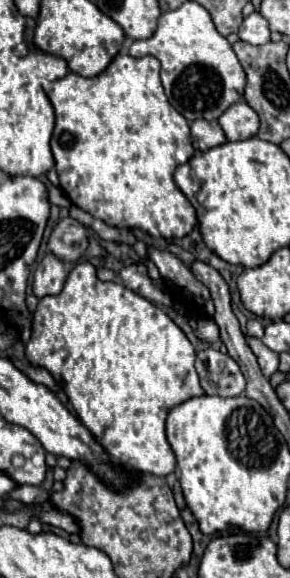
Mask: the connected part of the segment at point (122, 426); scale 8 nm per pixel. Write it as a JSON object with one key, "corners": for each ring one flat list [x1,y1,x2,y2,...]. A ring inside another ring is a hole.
{"corners":[[83,262,71,270,61,294,39,300,25,356,33,366,49,370,63,386,85,428,113,460,153,476,167,476,175,470,175,454,165,438,167,412,193,396,201,396,203,390,193,366,195,350,163,310,123,284,97,280,93,264]]}

